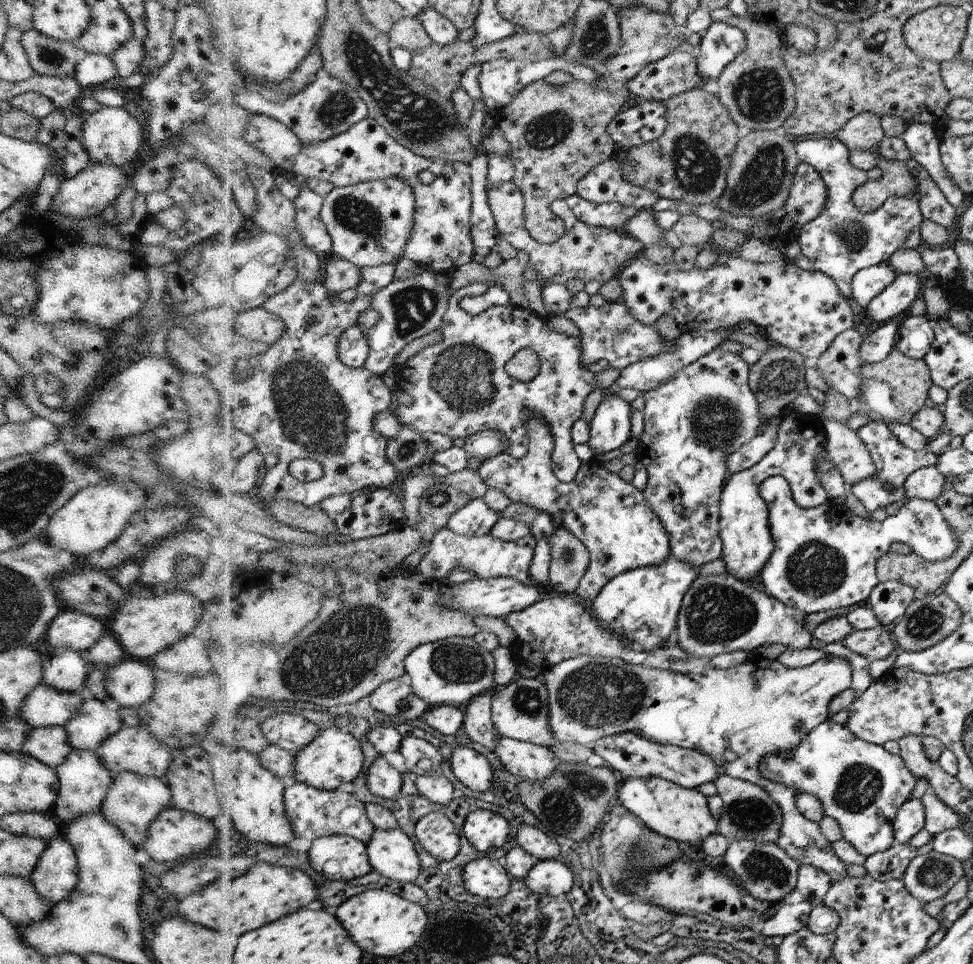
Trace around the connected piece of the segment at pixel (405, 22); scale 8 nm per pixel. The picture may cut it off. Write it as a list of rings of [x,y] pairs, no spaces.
[[[405,14],[392,29],[391,39],[394,48],[404,47],[412,52],[428,48],[434,44],[434,39],[428,34],[428,29],[418,17]]]

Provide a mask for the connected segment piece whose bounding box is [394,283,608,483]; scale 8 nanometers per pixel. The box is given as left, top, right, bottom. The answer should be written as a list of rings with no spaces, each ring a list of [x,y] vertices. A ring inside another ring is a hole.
[[[473,283],[451,296],[450,309],[445,317],[445,324],[441,327],[443,340],[409,358],[400,370],[397,377],[398,387],[410,394],[412,404],[396,402],[395,414],[404,426],[414,427],[425,435],[441,433],[452,439],[466,438],[468,440],[471,435],[477,435],[483,431],[499,431],[509,443],[505,453],[520,459],[525,458],[529,453],[529,436],[525,430],[525,421],[528,417],[534,416],[532,412],[536,412],[547,422],[546,425],[551,429],[554,438],[553,450],[549,458],[553,475],[562,483],[573,483],[574,476],[580,468],[580,458],[574,452],[576,442],[572,442],[572,424],[577,423],[578,418],[582,416],[586,396],[594,388],[598,388],[596,374],[608,368],[608,361],[599,361],[590,367],[582,365],[580,337],[568,337],[555,329],[550,329],[547,318],[535,314],[530,309],[513,305],[508,307],[493,305],[482,314],[470,316],[460,306],[462,298],[484,294],[488,288],[489,286],[485,283]],[[526,348],[536,352],[539,372],[532,381],[518,381],[506,373],[505,364],[512,356]]]

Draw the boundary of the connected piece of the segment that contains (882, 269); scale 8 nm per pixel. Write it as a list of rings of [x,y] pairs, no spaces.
[[[888,262],[862,269],[853,280],[852,298],[862,308],[868,308],[890,284],[894,284],[897,278],[898,273],[889,266]]]

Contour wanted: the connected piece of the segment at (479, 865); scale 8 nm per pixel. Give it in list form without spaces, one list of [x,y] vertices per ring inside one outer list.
[[[488,856],[472,860],[464,872],[464,882],[470,894],[480,898],[502,898],[508,894],[513,879],[501,865],[501,861]]]

